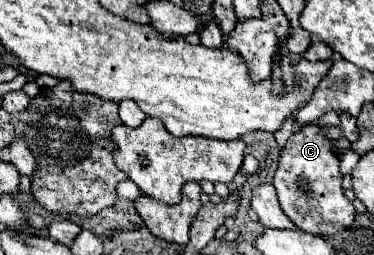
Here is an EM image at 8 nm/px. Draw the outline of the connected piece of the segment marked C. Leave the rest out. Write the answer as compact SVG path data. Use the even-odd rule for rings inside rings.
M305 126L287 140L275 172L275 188L283 212L295 226L317 236L331 236L349 228L355 218L355 208L343 194L341 178L339 154L335 152L333 142L319 128Z

